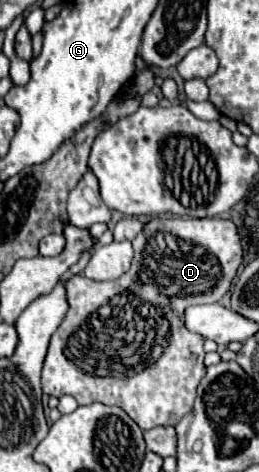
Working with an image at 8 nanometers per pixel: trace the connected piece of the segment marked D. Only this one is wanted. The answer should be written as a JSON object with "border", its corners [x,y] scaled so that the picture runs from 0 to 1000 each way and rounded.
{"border":[[[591,460],[514,506],[521,544],[506,570],[436,595],[351,595],[290,583],[259,595],[266,659],[197,714],[166,773],[166,833],[282,837],[305,858],[390,850],[467,862],[544,909],[683,900],[753,850],[753,824],[792,794],[784,714],[707,693],[707,650],[838,642],[892,604],[931,557],[931,523],[907,477],[884,464]]]}

